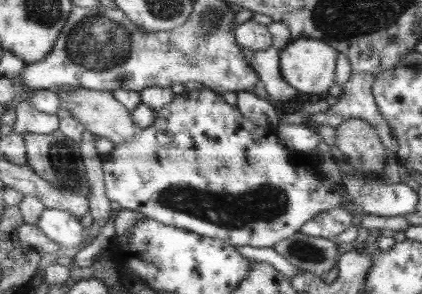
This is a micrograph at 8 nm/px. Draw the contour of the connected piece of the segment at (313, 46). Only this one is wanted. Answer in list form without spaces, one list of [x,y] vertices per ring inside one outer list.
[[[299,38],[290,42],[280,51],[280,71],[286,84],[293,86],[297,91],[307,94],[319,94],[324,96],[329,87],[335,85],[335,62],[337,50],[321,39]]]

